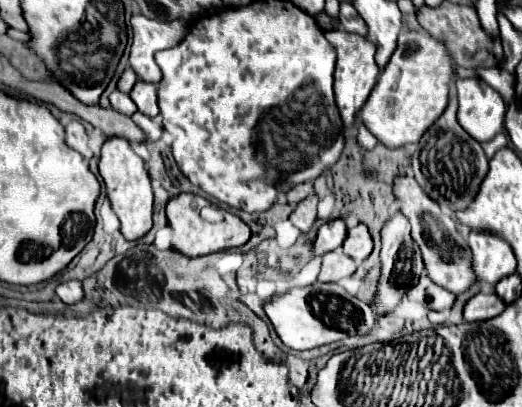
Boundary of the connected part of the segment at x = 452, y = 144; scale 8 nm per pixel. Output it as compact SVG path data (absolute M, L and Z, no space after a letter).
M452 86L446 110L420 138L420 166L416 166L414 172L418 184L428 192L428 196L432 196L448 212L464 210L470 204L472 196L476 196L478 186L488 172L488 158L480 142L468 136L468 132L464 132L464 128L456 120L456 110L458 100L456 90Z

